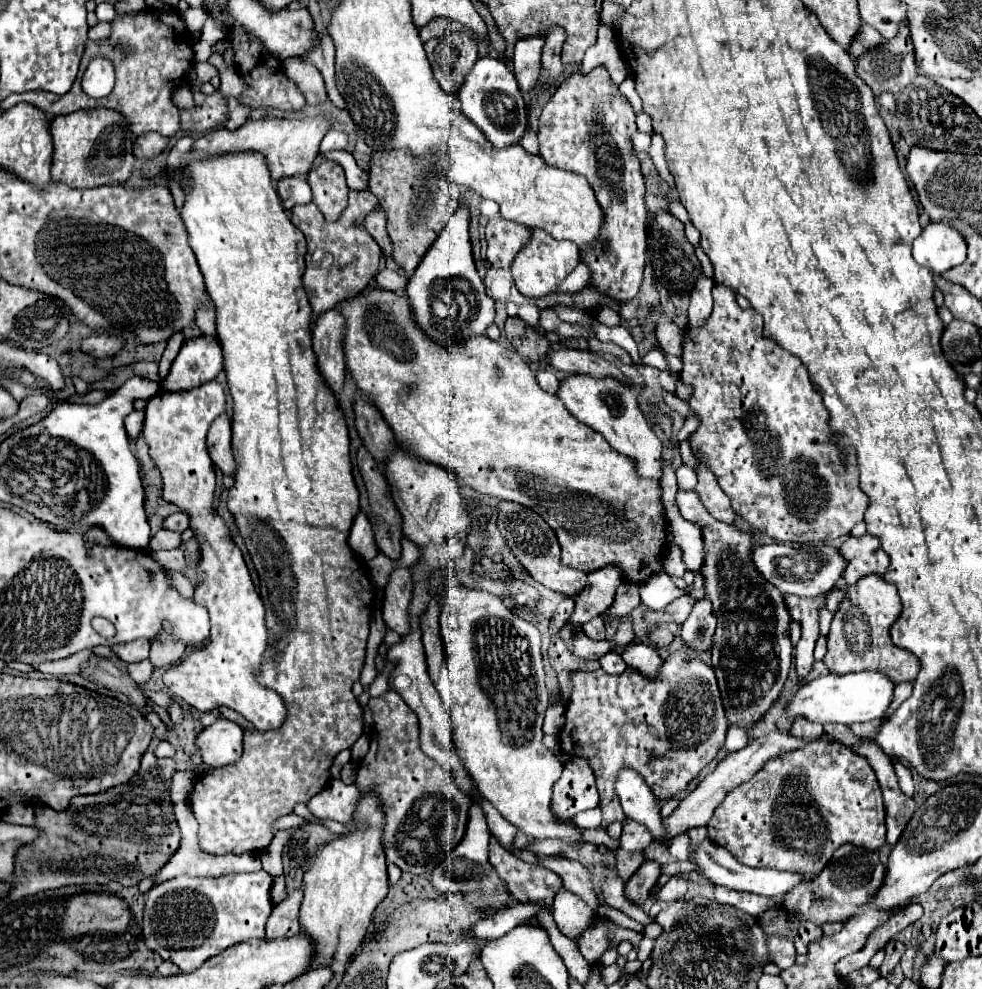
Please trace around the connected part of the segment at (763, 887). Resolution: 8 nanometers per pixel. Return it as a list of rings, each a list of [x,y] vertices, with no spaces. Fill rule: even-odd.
[[[704,841],[702,845],[696,845],[694,855],[696,855],[696,867],[700,867],[704,871],[704,875],[712,883],[724,885],[724,887],[734,889],[734,891],[748,891],[748,893],[758,893],[758,895],[766,895],[766,897],[782,897],[794,885],[798,885],[798,883],[802,883],[806,879],[804,875],[798,875],[798,873],[746,867],[746,865],[738,863],[738,859],[734,859],[734,855],[730,855],[724,847],[720,847],[720,845],[712,843],[712,841]]]

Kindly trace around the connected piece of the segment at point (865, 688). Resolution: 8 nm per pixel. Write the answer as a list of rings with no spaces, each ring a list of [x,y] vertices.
[[[860,671],[848,675],[826,675],[802,683],[802,687],[792,693],[786,701],[784,719],[794,723],[796,719],[806,719],[808,723],[864,723],[876,717],[882,717],[888,703],[892,701],[894,683],[876,671]]]

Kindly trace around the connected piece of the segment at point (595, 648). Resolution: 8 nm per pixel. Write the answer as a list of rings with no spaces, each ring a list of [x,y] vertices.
[[[576,633],[576,637],[574,637],[574,655],[580,659],[602,657],[610,649],[612,649],[610,641],[592,641],[584,633]]]

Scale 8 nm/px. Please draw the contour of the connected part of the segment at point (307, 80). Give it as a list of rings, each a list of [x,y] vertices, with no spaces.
[[[284,59],[282,71],[290,77],[292,83],[302,91],[308,105],[316,105],[327,100],[327,92],[322,75],[314,69],[314,65],[304,63],[302,59]]]

